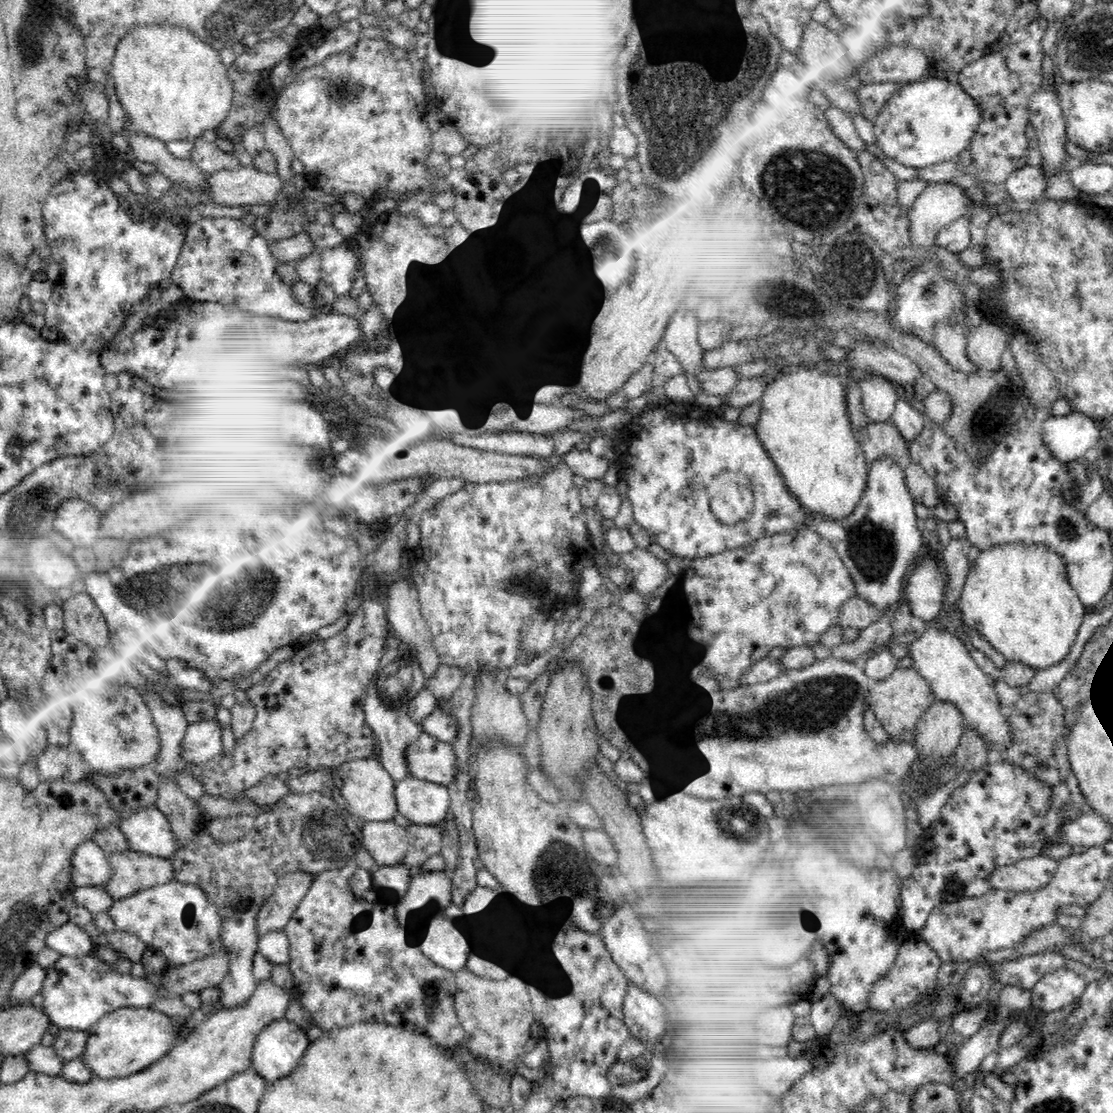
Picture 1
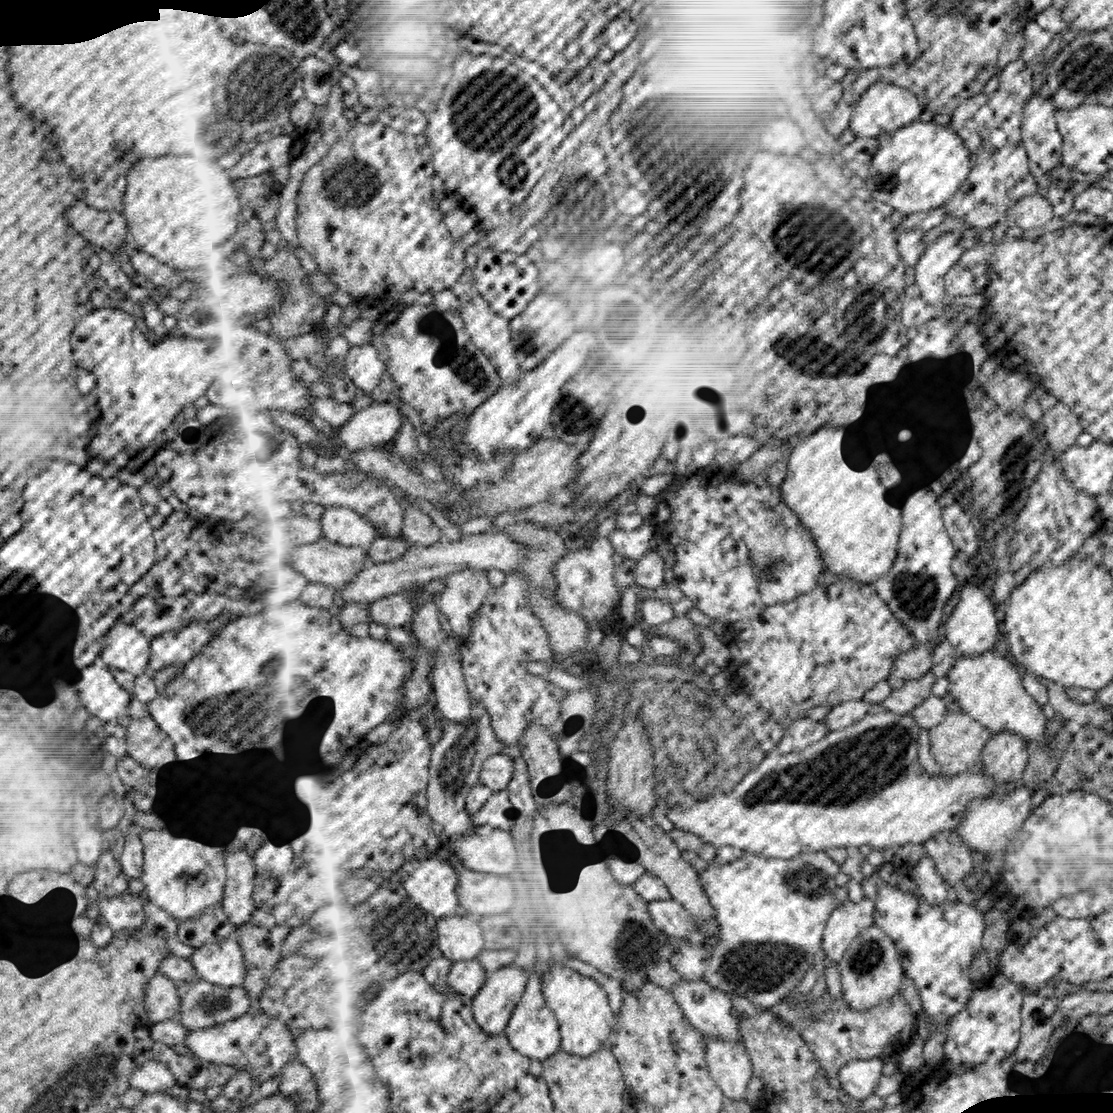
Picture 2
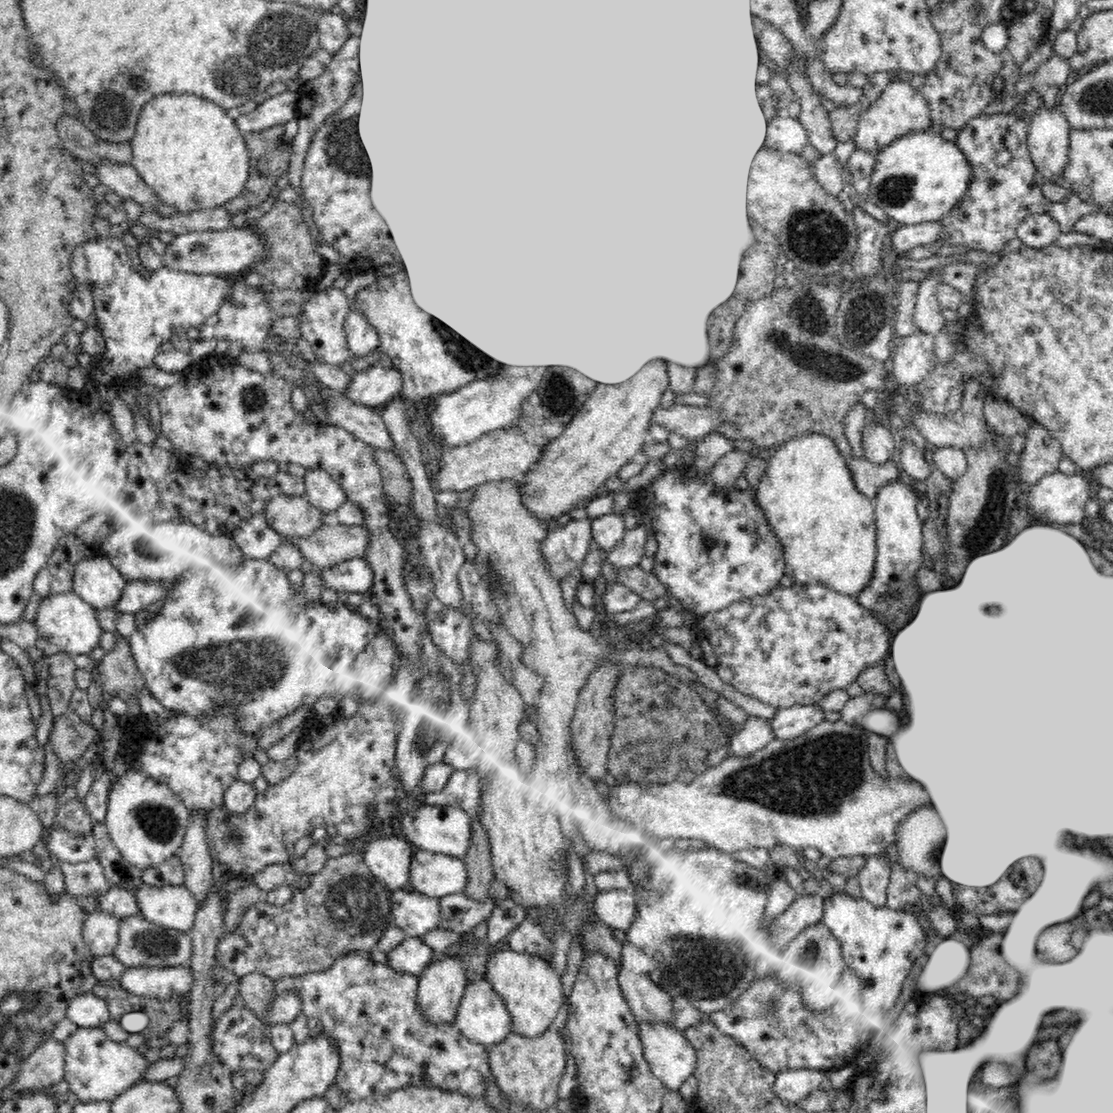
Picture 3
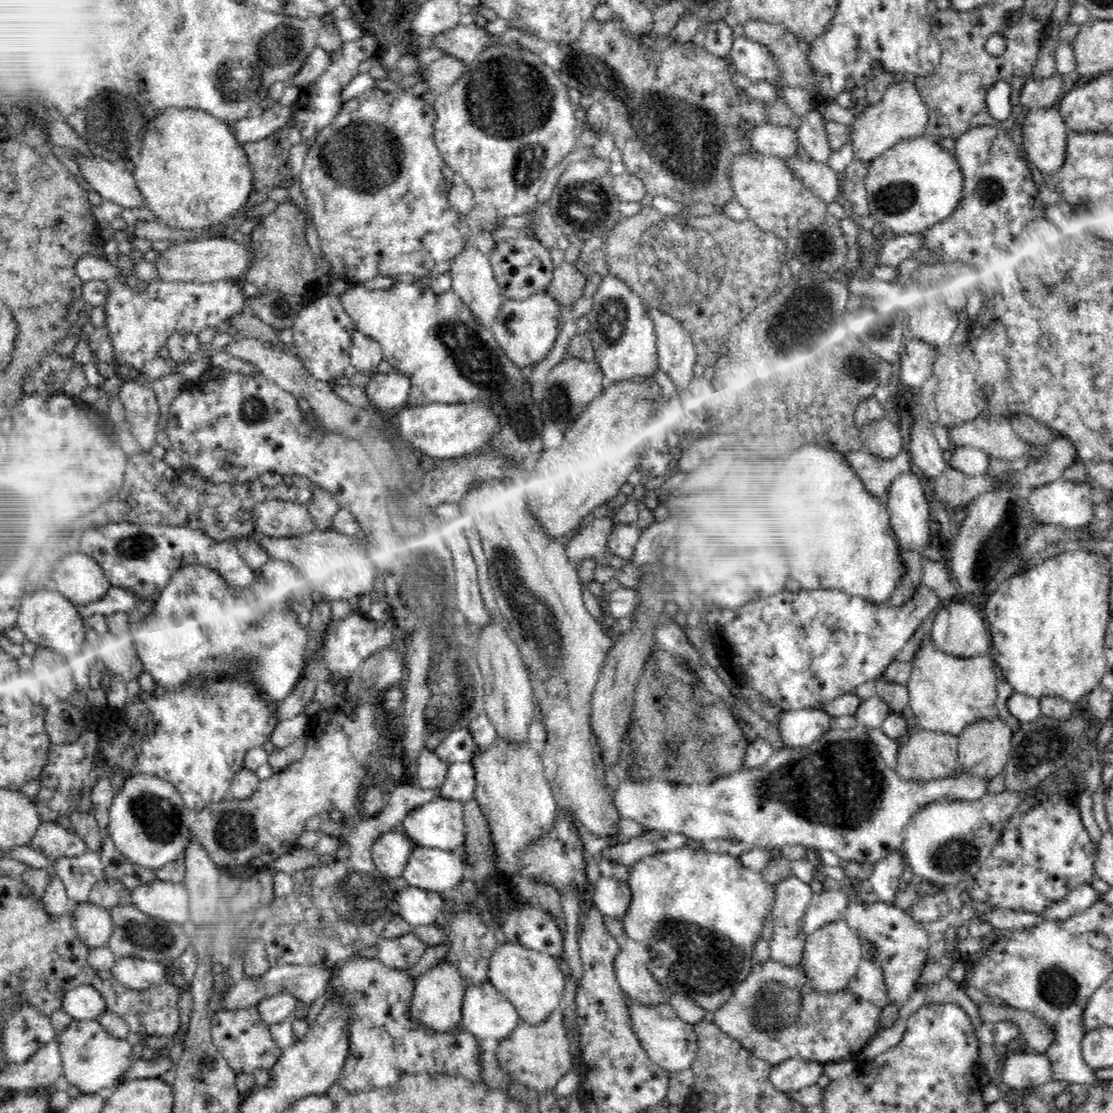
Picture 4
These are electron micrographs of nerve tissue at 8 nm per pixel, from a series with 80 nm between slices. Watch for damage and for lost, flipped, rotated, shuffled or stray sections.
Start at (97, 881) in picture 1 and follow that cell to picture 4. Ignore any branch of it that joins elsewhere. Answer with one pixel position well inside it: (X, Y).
(94, 923)

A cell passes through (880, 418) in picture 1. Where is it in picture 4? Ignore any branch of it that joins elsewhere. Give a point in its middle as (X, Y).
(881, 437)

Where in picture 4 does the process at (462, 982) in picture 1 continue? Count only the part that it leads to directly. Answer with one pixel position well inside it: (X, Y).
(536, 1056)

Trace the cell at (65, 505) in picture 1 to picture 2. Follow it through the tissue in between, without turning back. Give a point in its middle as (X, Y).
(127, 648)

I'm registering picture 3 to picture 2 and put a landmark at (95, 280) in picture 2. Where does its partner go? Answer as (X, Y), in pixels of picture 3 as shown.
(94, 204)

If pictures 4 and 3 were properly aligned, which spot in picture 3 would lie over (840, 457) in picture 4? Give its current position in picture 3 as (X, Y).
(826, 455)

